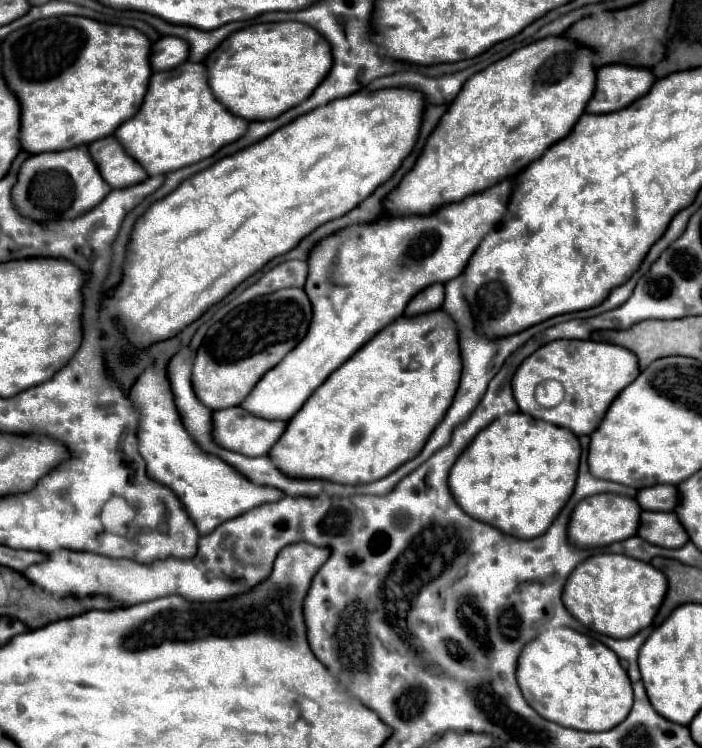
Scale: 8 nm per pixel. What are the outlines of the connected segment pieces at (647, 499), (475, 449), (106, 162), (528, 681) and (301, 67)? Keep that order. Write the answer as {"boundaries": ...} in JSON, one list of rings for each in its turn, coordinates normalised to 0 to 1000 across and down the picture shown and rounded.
{"boundaries":[[[[936,647],[936,650],[913,652],[907,658],[905,668],[916,682],[947,682],[947,684],[956,684],[959,676],[964,676],[964,650]]],[[[745,551],[717,553],[657,604],[640,631],[640,655],[671,693],[734,719],[765,719],[813,663],[825,607],[825,588],[813,575]]],[[[164,182],[130,190],[127,203],[141,222],[144,235],[158,251],[189,249],[189,243],[204,243],[207,238],[212,238],[204,222],[198,222],[195,214],[178,203]]],[[[805,837],[776,842],[745,864],[736,912],[745,933],[768,957],[833,979],[859,979],[885,968],[902,944],[902,920],[879,874],[859,858]]],[[[429,29],[360,32],[329,45],[295,75],[298,115],[332,152],[355,163],[386,160],[429,139],[463,107],[474,88],[469,61],[449,37]]]]}

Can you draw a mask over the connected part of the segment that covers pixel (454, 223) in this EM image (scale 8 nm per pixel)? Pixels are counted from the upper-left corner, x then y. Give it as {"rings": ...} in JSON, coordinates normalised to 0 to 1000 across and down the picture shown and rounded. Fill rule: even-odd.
{"rings":[[[719,238],[688,257],[668,259],[657,270],[625,275],[614,286],[551,286],[537,291],[534,297],[503,299],[454,321],[443,332],[437,345],[440,369],[434,390],[446,404],[446,430],[440,436],[440,447],[386,497],[380,497],[377,505],[366,511],[366,516],[360,519],[355,532],[349,532],[343,545],[380,561],[412,561],[415,556],[420,556],[434,540],[434,535],[469,505],[472,497],[477,497],[491,481],[497,481],[540,441],[554,436],[554,430],[574,422],[580,404],[594,390],[620,377],[634,380],[660,364],[682,324],[691,318],[691,313],[705,307],[714,291],[719,289],[728,251],[731,238]]]}

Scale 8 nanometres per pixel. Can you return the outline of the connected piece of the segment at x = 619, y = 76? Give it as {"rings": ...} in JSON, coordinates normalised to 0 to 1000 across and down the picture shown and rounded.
{"rings":[[[890,86],[856,88],[850,96],[850,120],[836,142],[836,150],[862,152],[885,147],[919,128],[933,107],[930,94],[925,91]]]}

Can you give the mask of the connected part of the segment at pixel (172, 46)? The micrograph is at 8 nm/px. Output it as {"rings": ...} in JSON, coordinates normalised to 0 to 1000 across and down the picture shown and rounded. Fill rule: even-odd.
{"rings":[[[232,48],[218,59],[215,67],[215,88],[221,96],[241,94],[264,83],[269,75],[269,59],[252,48]]]}

